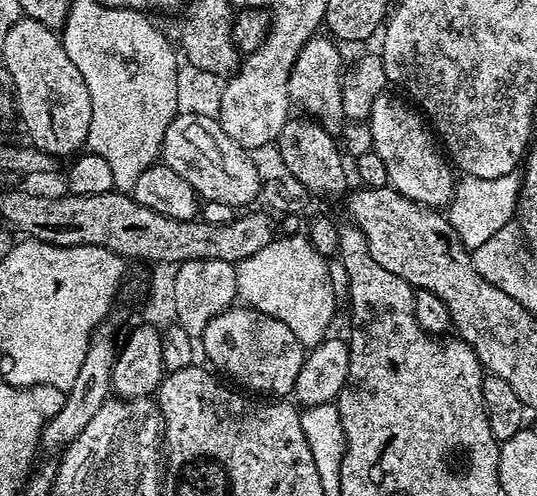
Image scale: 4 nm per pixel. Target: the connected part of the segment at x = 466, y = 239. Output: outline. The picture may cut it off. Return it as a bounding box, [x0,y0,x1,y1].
[446,171,521,250]

